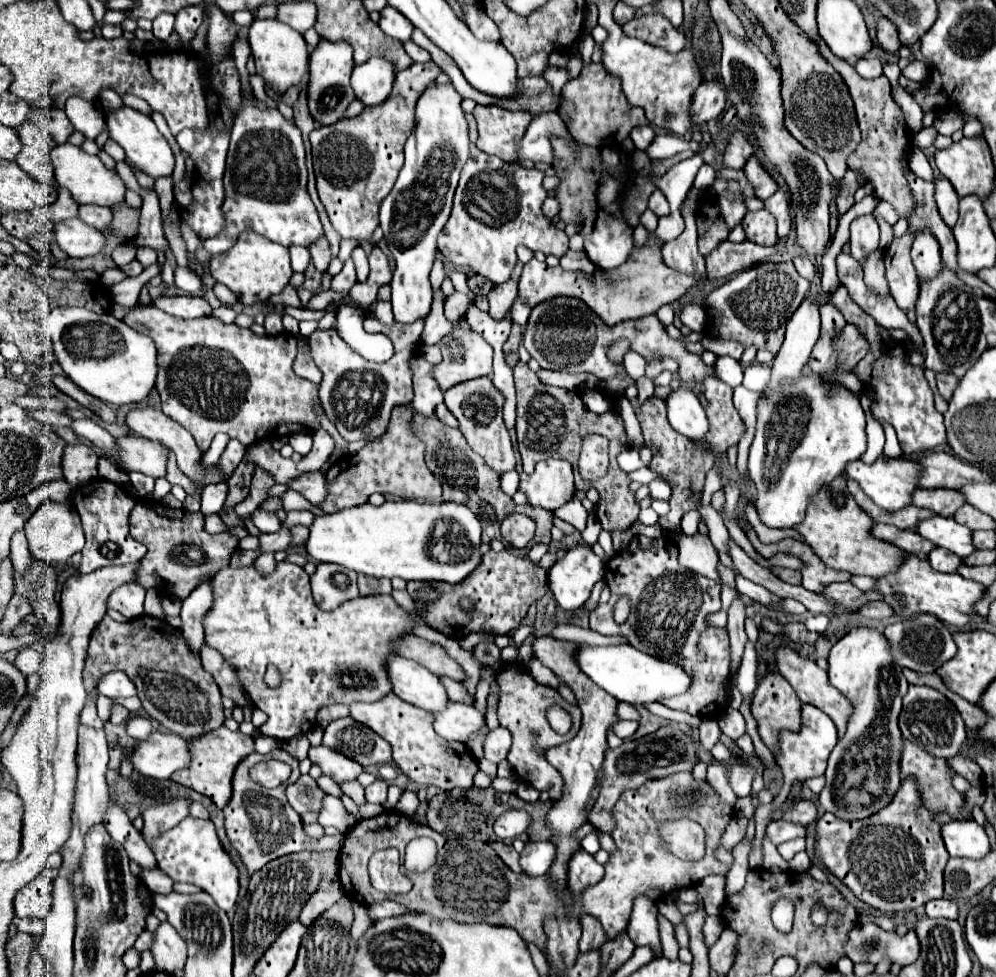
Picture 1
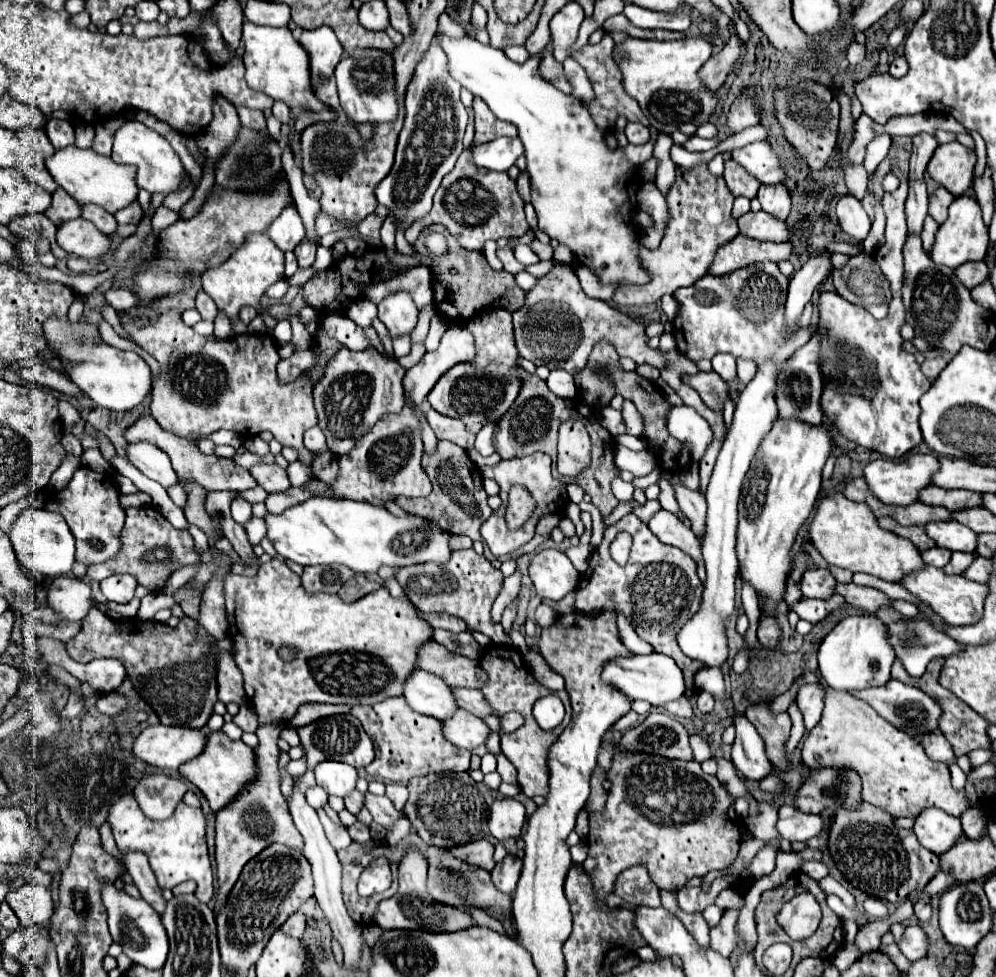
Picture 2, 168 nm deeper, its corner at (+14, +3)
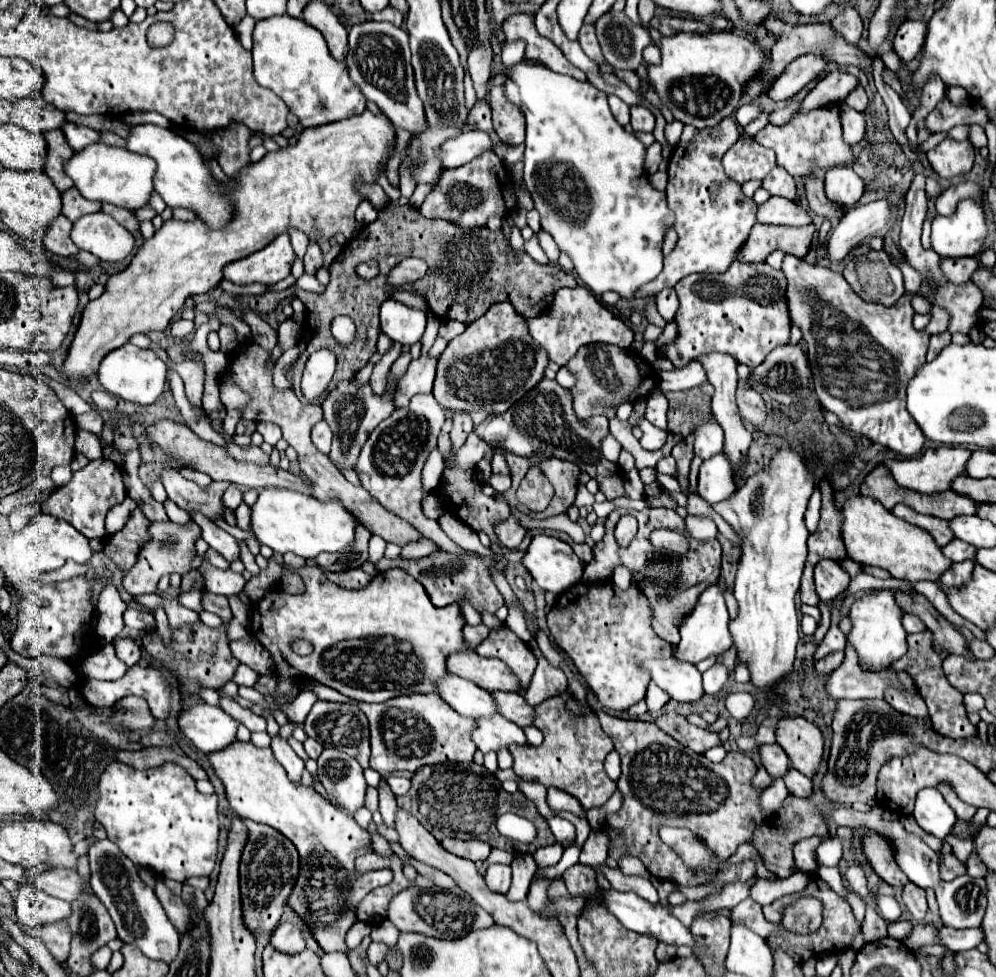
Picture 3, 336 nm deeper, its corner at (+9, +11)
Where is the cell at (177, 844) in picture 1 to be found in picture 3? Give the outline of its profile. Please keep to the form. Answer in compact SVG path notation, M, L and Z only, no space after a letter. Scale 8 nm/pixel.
M110 762L106 766L106 770L102 772L100 780L98 780L98 802L96 802L96 810L94 810L94 816L96 820L106 828L108 832L108 840L112 840L114 844L120 846L120 850L136 864L136 866L148 866L148 868L154 868L156 874L164 876L164 878L170 878L170 880L178 880L178 882L184 882L186 878L192 878L192 876L210 876L212 868L214 868L214 862L216 862L216 846L218 846L218 796L212 794L212 796L204 796L196 790L194 786L194 778L180 766L180 764L162 764L158 768L146 768L146 770L136 770L136 768L130 768L122 762Z

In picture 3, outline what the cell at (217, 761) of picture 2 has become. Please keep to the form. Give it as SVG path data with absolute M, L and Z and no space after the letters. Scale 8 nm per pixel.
M236 740L230 748L210 754L208 760L222 780L228 802L238 816L268 824L292 840L300 854L300 872L288 898L288 906L310 928L324 952L346 954L346 932L358 920L358 902L370 892L366 884L374 884L374 872L364 872L354 878L354 872L358 872L354 860L372 852L370 834L362 830L352 816L346 816L324 800L314 788L294 784L286 770L274 760L270 748L258 748L252 742Z

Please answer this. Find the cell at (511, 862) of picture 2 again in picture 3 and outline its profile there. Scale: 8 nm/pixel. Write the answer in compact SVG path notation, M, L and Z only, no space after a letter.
M490 864L484 880L486 880L486 886L488 886L492 892L506 894L508 888L510 888L512 870L510 870L510 866L504 866L504 864Z

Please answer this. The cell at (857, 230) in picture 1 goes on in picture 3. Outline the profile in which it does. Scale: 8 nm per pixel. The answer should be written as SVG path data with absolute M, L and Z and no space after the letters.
M836 166L826 172L824 190L832 202L852 208L864 196L864 182L858 178L858 174L852 168Z

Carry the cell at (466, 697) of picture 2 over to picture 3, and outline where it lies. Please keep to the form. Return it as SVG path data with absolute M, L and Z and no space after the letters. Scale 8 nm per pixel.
M492 692L494 698L498 700L498 710L504 718L512 720L520 728L532 726L534 722L534 706L530 706L524 696L516 692Z

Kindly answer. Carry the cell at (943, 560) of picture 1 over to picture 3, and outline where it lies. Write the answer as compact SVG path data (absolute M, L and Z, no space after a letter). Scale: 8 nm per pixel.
M952 540L948 546L942 548L942 552L954 562L964 562L964 560L974 560L978 548L972 544L966 544L962 540Z

